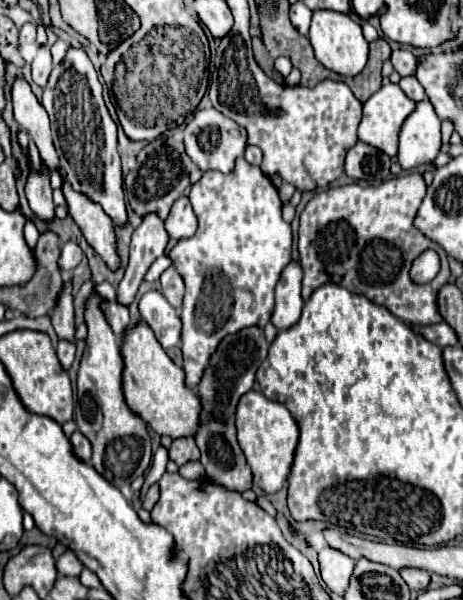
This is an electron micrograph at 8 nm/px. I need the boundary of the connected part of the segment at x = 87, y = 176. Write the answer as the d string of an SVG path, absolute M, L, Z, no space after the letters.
M69 49L63 63L53 67L41 103L49 113L55 149L59 151L61 167L67 171L71 185L91 195L91 199L111 215L115 225L123 225L127 221L127 211L117 153L117 125L105 107L103 87L83 49Z

